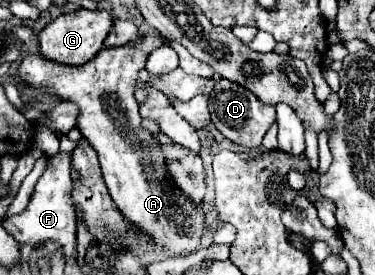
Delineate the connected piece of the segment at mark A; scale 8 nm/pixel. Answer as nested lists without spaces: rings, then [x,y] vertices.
[[[145,35],[137,47],[131,41],[123,47],[101,49],[85,65],[65,65],[49,61],[41,53],[23,53],[17,75],[29,87],[79,107],[77,127],[99,155],[103,179],[117,209],[125,219],[143,229],[149,241],[167,249],[171,255],[185,255],[199,251],[203,213],[173,183],[167,183],[165,155],[161,155],[149,131],[141,127],[139,105],[133,95],[137,73],[145,67],[145,57],[157,47],[161,47],[161,37]]]

